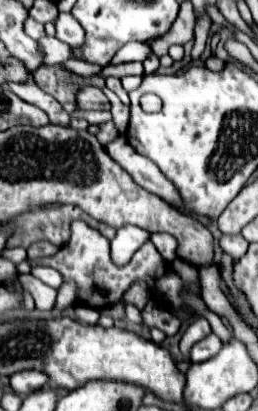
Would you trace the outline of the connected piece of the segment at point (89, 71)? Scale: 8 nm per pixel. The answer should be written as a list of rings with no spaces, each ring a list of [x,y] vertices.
[[[68,60],[62,64],[62,66],[73,73],[79,74],[81,76],[90,76],[99,73],[103,68],[95,65],[89,64],[79,60]]]

